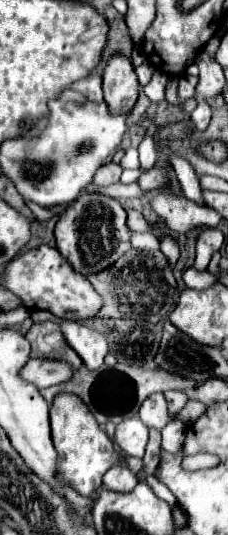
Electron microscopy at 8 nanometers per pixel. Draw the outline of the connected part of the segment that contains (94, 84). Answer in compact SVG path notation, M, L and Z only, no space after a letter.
M90 71L88 77L72 83L72 89L78 93L84 93L90 101L96 101L96 103L102 101L102 77L98 71Z

